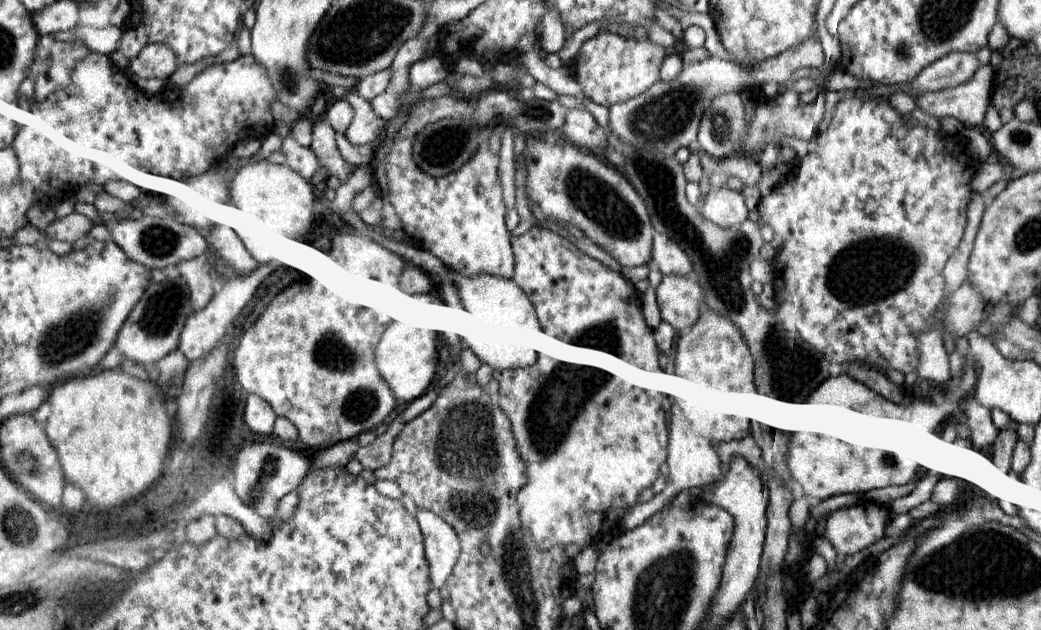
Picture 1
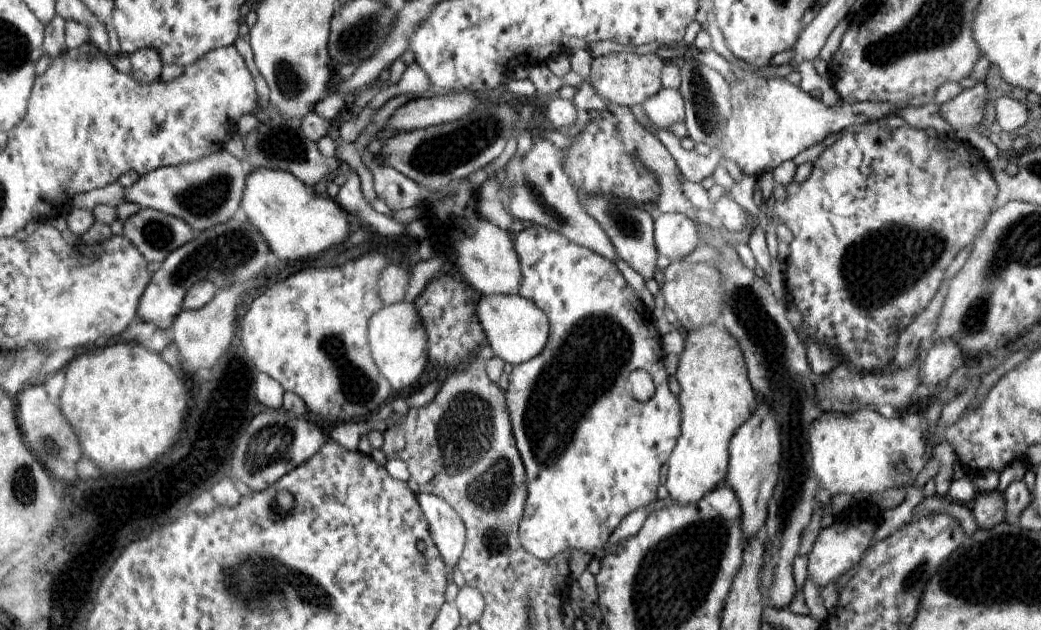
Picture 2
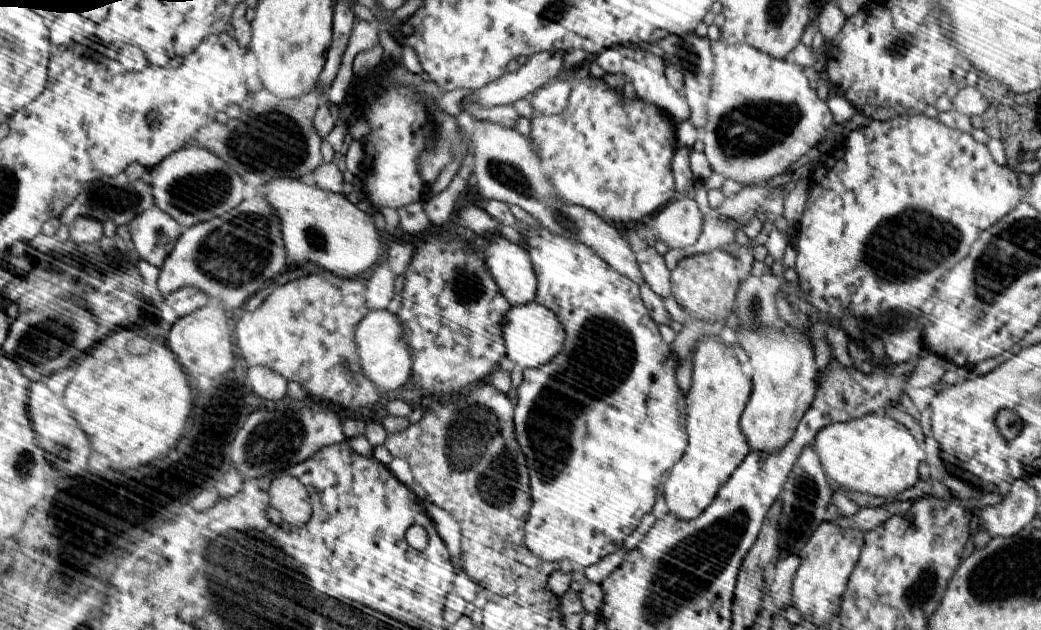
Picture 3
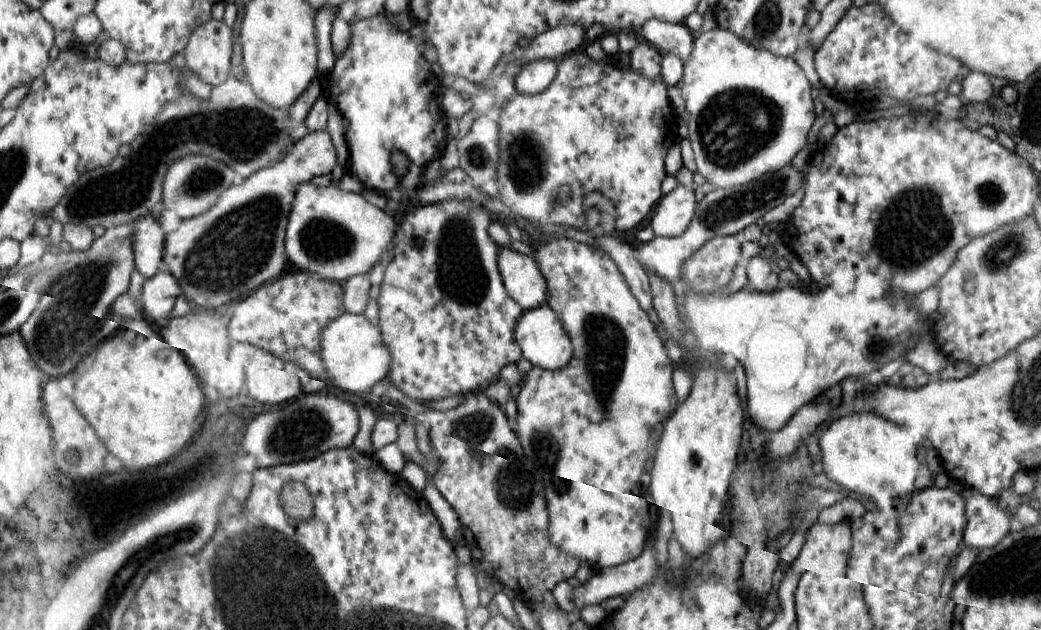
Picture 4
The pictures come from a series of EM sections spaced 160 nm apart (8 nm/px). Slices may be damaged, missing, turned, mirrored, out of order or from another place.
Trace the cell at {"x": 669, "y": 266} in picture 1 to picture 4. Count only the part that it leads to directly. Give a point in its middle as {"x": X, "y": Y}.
{"x": 675, "y": 213}

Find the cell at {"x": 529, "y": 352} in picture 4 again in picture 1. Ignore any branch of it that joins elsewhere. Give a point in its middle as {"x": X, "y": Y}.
{"x": 504, "y": 316}

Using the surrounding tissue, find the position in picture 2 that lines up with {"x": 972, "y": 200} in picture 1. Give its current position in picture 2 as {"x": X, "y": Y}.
{"x": 968, "y": 214}

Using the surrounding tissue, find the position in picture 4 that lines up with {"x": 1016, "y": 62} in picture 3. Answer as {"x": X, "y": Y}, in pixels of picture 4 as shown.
{"x": 1008, "y": 59}

